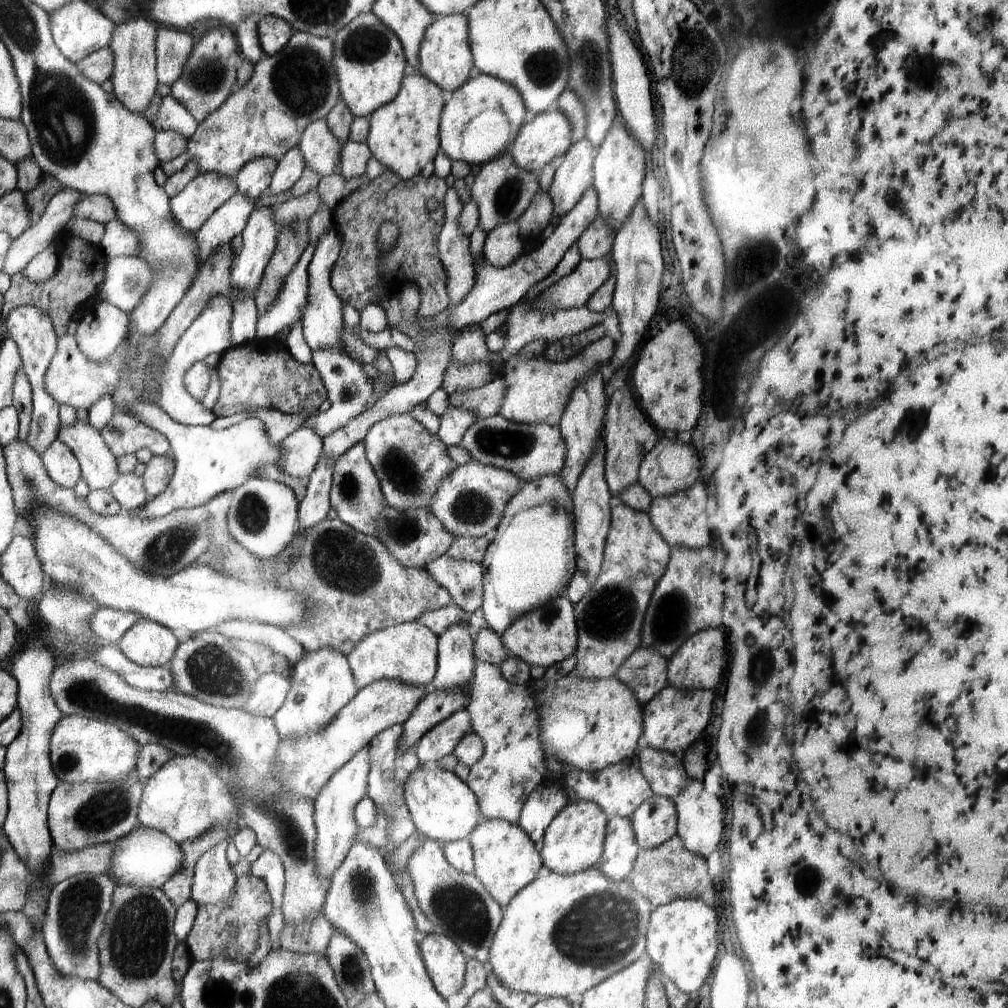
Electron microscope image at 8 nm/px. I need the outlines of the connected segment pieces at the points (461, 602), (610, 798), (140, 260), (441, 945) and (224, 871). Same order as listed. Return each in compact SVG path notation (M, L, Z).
M442 555L425 568L434 580L450 594L452 603L471 615L483 603L483 568L477 562Z
M637 756L624 758L612 766L598 770L598 772L573 769L566 775L566 781L566 789L571 798L595 802L608 818L613 816L629 817L652 795L651 786L642 774Z
M145 255L111 257L100 297L128 314L146 296L148 287L152 288L152 278L154 274Z
M427 934L419 949L428 976L444 1000L462 990L468 958L451 938Z
M226 838L207 850L193 868L191 899L199 905L224 905L232 902L236 888L236 874L228 859Z

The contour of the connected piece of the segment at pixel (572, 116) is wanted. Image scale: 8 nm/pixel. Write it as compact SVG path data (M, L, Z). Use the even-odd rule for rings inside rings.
M570 89L563 90L554 107L560 111L572 126L572 143L582 140L586 136L586 124L588 124L588 112L584 102L578 98L577 94Z

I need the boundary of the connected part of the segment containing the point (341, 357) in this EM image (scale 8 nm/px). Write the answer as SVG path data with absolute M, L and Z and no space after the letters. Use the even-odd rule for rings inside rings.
M322 346L311 350L311 363L320 373L322 382L327 390L327 399L331 402L326 412L319 411L314 416L308 417L302 424L304 428L310 428L320 440L334 434L340 428L346 428L354 418L368 412L382 394L376 391L374 375L367 372L365 366L354 360L340 346Z

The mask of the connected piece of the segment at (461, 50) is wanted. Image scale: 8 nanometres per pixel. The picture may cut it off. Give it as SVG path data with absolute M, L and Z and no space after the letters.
M466 13L439 15L426 29L420 45L418 58L421 74L437 84L446 96L458 90L475 72L468 27Z

